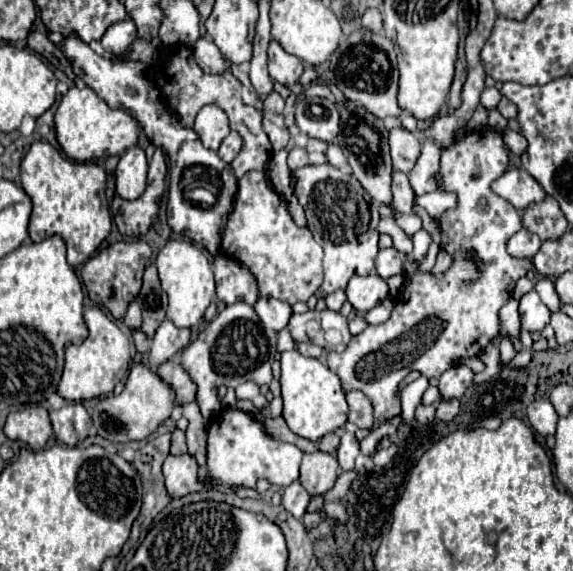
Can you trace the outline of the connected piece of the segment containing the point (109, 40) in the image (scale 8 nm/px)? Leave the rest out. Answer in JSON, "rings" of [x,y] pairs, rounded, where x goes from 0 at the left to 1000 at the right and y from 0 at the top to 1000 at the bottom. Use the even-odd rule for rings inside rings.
{"rings":[[[220,30],[213,40],[199,40],[185,51],[185,61],[175,68],[178,82],[195,96],[213,96],[227,75],[237,68],[237,47],[227,30]]]}

